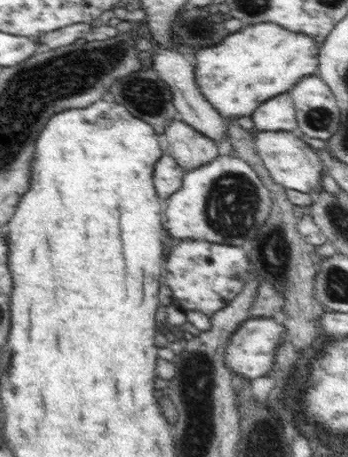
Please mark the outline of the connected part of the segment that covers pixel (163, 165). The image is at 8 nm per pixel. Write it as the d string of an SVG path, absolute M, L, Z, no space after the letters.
M162 154L154 169L153 183L157 195L164 201L181 189L185 172L180 165L167 154Z

